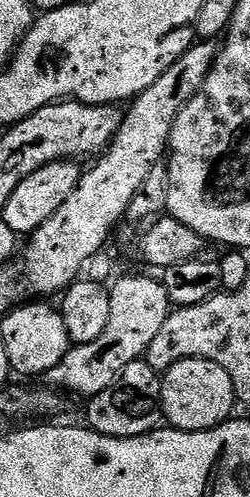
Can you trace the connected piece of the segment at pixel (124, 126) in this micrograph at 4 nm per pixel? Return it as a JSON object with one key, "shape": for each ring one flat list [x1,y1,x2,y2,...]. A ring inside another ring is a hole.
{"shape":[[199,41,191,46,188,52,184,52,184,56,180,56,180,60,176,60,176,64,172,64,172,68,168,68,168,72,164,72,164,76,160,76,160,80,156,80,152,88,144,88,144,92,140,92,138,97,129,103,130,111,128,109,125,111,116,136,101,157,93,163,95,166,83,173,76,192,72,192,72,196,68,196,68,200,64,200,64,204,60,204,60,208,56,208,56,212,52,212,52,216,48,216,48,220,44,220,44,224,40,224,40,228,34,231,32,235,34,246,27,248,26,259,22,262,22,270,26,273,26,286,34,293,31,295,61,295,67,286,78,281,87,267,87,262,97,253,107,249,106,241,109,240,110,233,117,228,118,221,121,218,125,219,130,213,132,196,140,192,140,184,144,184,148,172,152,172,152,168,163,161,170,144,172,124,176,116,180,116,188,100,192,100,192,96,200,92,208,72,214,66,214,58,217,57,218,51,219,47,213,41]]}

